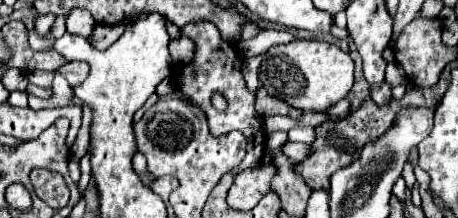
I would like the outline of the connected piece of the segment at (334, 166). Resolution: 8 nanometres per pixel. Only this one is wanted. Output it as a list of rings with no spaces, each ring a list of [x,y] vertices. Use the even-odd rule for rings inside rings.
[[[364,100],[360,108],[352,110],[350,116],[344,116],[344,118],[334,118],[330,122],[324,122],[316,128],[316,140],[312,144],[312,154],[296,164],[296,172],[310,184],[312,190],[318,190],[318,188],[330,188],[330,176],[348,166],[352,162],[352,158],[362,150],[362,146],[368,142],[368,140],[376,140],[378,136],[382,136],[382,132],[392,124],[394,120],[394,114],[396,114],[396,104],[400,104],[400,100],[390,100],[388,104],[384,106],[378,106],[374,100]]]

